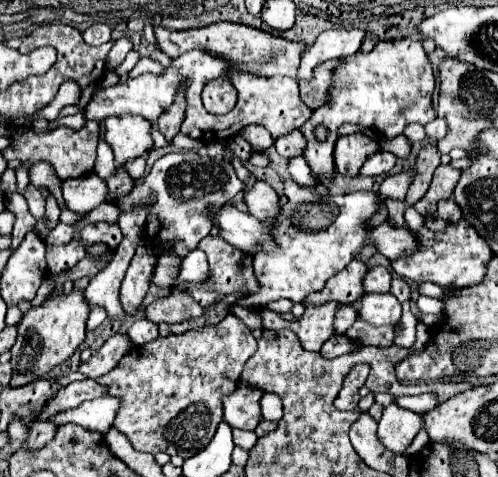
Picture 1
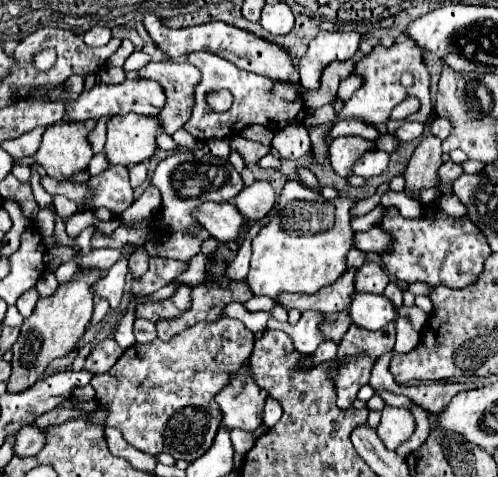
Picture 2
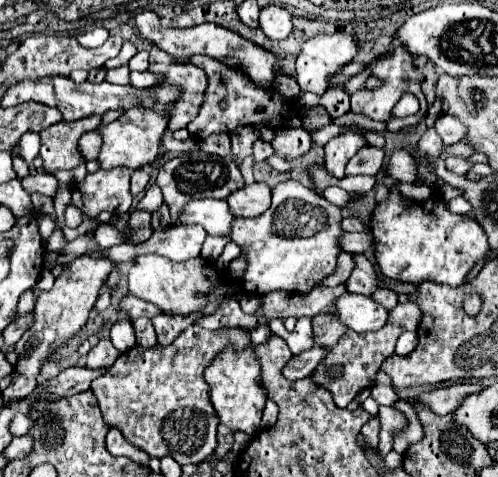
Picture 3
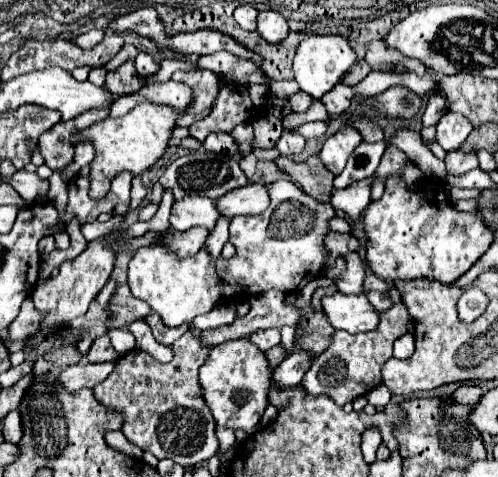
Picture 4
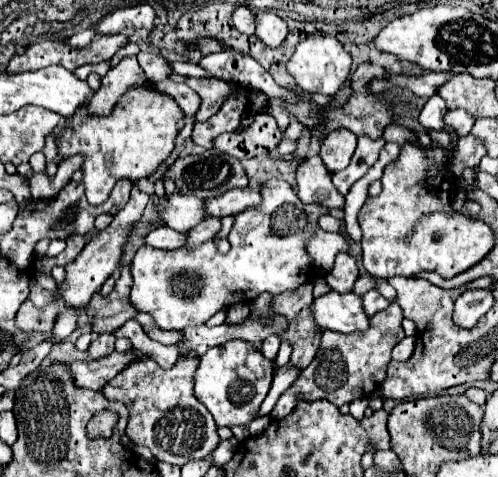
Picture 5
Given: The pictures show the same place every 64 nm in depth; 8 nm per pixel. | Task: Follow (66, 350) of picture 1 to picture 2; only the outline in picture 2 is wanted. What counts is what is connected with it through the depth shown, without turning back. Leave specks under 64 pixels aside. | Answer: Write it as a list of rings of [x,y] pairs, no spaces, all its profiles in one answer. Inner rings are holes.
[[[78,268],[72,280],[62,282],[54,294],[38,300],[32,316],[26,318],[22,324],[18,342],[12,346],[14,358],[12,358],[12,376],[8,380],[8,392],[28,390],[54,358],[66,356],[76,346],[76,342],[80,340],[92,318],[94,308],[92,280],[96,280],[96,276],[102,276],[102,270]]]

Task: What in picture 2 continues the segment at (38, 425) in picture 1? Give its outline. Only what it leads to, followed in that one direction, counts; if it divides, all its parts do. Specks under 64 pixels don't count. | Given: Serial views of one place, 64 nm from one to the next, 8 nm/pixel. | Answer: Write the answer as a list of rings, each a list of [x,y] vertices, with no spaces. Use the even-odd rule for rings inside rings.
[[[28,426],[28,428],[22,428],[18,434],[16,434],[16,442],[14,442],[14,456],[34,456],[40,452],[40,448],[44,446],[44,434],[42,434],[42,428],[34,428],[34,426]]]

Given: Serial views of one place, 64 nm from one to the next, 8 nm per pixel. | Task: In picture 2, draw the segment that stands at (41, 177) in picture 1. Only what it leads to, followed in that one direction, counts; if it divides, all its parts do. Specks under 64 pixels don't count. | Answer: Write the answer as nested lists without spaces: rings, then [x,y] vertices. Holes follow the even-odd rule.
[[[54,196],[54,206],[56,206],[56,214],[66,220],[70,218],[72,214],[76,214],[80,208],[76,208],[76,204],[72,204],[72,200],[64,198],[64,196]]]

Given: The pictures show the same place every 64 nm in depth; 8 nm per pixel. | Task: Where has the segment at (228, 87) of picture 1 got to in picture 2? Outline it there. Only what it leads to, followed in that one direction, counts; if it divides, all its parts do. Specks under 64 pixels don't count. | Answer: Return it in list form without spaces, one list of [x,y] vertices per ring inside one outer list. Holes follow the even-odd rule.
[[[222,90],[222,92],[216,92],[212,96],[208,96],[208,104],[216,110],[216,112],[224,112],[232,106],[232,94],[228,90]]]

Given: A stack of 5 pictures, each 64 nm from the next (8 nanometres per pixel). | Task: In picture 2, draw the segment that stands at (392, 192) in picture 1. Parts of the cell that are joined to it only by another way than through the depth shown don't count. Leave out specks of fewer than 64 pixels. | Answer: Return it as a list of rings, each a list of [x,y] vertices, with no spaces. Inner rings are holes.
[[[388,182],[382,184],[372,198],[366,198],[366,200],[362,200],[362,202],[356,202],[356,204],[352,206],[352,210],[350,210],[350,216],[364,216],[364,214],[368,214],[372,208],[376,208],[376,206],[380,204],[380,196],[382,196],[384,190],[388,190]]]

